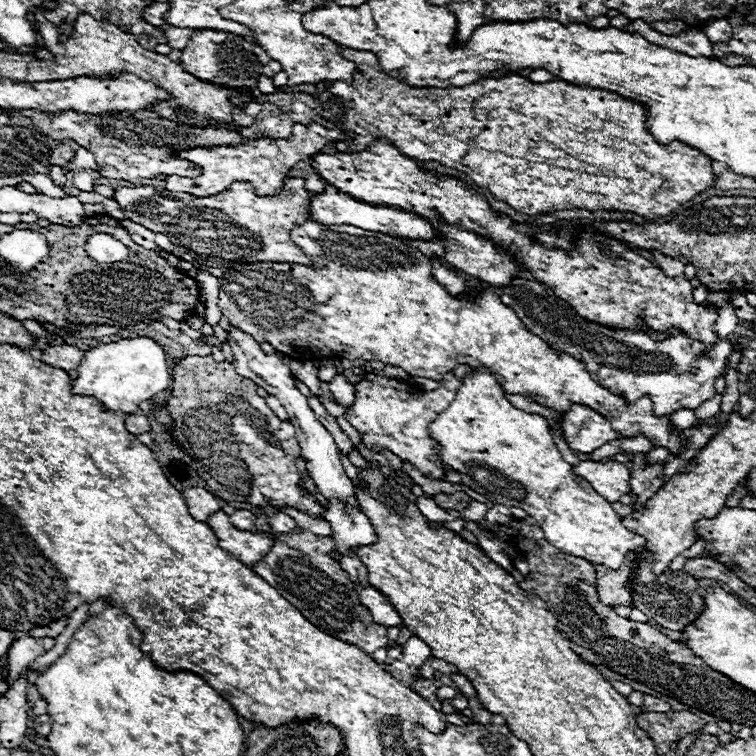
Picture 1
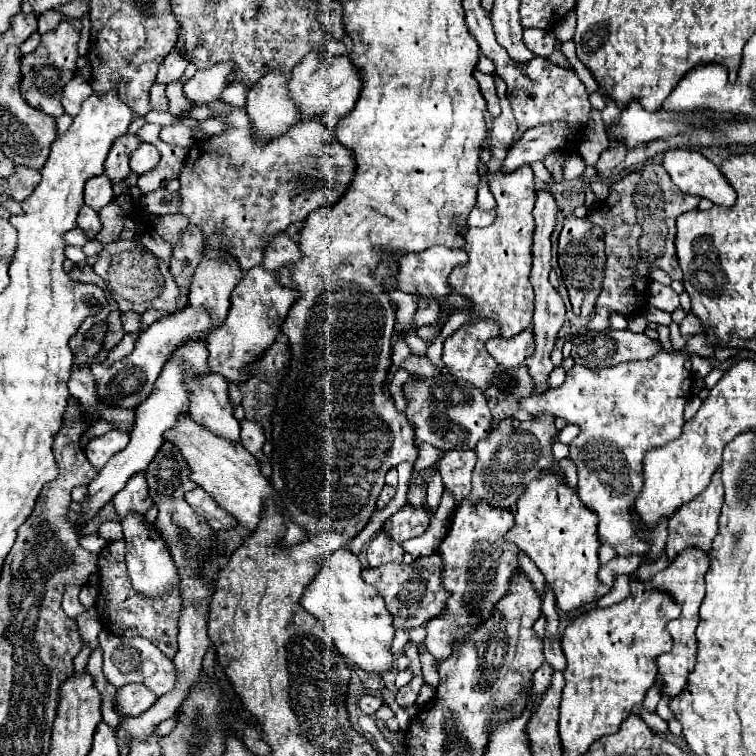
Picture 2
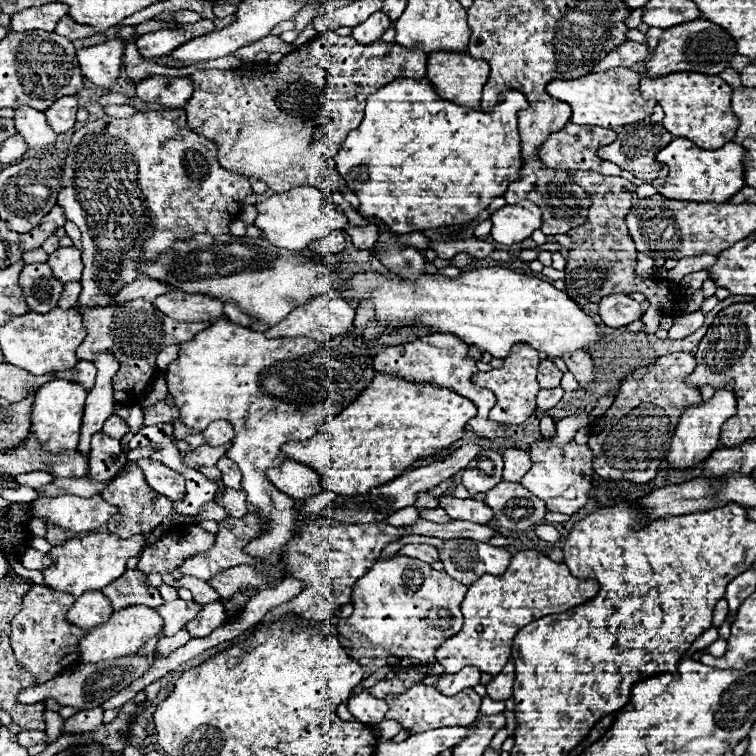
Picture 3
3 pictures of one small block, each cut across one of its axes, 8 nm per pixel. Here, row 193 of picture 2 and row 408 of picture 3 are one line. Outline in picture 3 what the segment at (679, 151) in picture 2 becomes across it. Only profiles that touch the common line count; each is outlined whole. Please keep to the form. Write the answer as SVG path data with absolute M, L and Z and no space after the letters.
M718 388L710 400L704 400L700 404L692 404L682 410L682 416L678 420L676 432L672 436L672 444L668 450L668 460L674 468L692 468L700 460L708 458L718 448L720 438L720 426L726 422L728 416L734 416L736 410L736 398L730 388Z

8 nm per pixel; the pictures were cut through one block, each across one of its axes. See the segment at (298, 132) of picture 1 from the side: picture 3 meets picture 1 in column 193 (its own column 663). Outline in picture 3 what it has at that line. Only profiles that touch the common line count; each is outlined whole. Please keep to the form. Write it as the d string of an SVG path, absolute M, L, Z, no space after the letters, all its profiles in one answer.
M676 138L666 146L666 150L658 152L658 162L670 166L670 174L666 178L656 178L650 182L658 194L676 200L692 200L692 202L728 202L732 194L738 194L744 186L744 158L746 152L742 146L728 142L718 150L698 148L688 138Z

